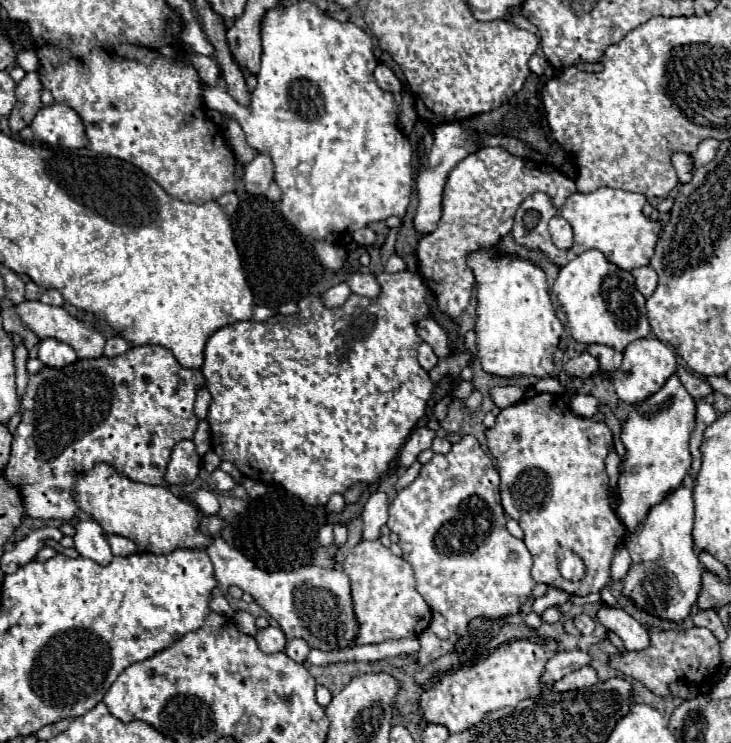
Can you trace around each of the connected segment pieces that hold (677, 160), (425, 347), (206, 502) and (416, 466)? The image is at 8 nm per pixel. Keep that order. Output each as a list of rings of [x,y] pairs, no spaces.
[[[672,153],[672,165],[674,165],[676,173],[678,173],[680,183],[688,183],[692,179],[692,175],[690,175],[690,155]]]
[[[420,343],[420,347],[418,347],[418,361],[420,361],[420,365],[426,371],[432,369],[432,349],[430,349],[428,343]]]
[[[198,489],[196,493],[192,493],[192,495],[190,495],[190,499],[192,499],[192,501],[194,501],[194,505],[196,505],[196,507],[200,507],[200,511],[202,511],[202,513],[206,513],[206,515],[214,515],[214,513],[218,513],[218,509],[220,509],[218,499],[216,499],[216,495],[214,495],[212,491]]]
[[[415,461],[409,468],[404,471],[404,473],[401,473],[396,483],[396,490],[400,491],[412,483],[419,475],[422,466],[423,465],[419,461]]]

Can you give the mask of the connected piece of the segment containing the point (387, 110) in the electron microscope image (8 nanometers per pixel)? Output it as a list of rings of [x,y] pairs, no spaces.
[[[296,1],[292,5],[278,5],[278,7],[270,9],[262,17],[260,35],[262,35],[262,63],[260,63],[260,71],[256,75],[258,87],[252,93],[250,107],[242,107],[236,101],[232,101],[232,97],[228,97],[226,85],[221,77],[218,79],[218,83],[212,85],[212,87],[206,85],[206,83],[200,83],[200,87],[202,87],[202,97],[204,97],[206,107],[212,107],[212,109],[236,119],[246,133],[248,145],[254,147],[258,153],[268,153],[272,157],[274,167],[276,167],[276,183],[282,189],[282,203],[280,203],[282,215],[308,241],[326,241],[326,243],[332,243],[332,245],[348,245],[350,239],[352,239],[352,233],[354,233],[352,229],[362,229],[372,221],[384,221],[390,215],[404,217],[406,207],[410,203],[410,193],[412,193],[412,145],[402,135],[402,131],[398,127],[398,105],[396,105],[392,93],[382,91],[376,85],[374,69],[376,69],[378,61],[374,57],[372,39],[354,23],[350,23],[350,21],[340,23],[340,21],[332,19],[322,9],[318,9],[318,5],[314,5],[312,1]]]

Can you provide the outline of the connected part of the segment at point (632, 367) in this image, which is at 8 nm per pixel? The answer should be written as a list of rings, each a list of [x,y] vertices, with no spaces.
[[[654,337],[638,339],[624,349],[624,361],[622,361],[620,369],[610,373],[610,381],[616,389],[616,395],[624,403],[636,405],[636,403],[642,403],[644,399],[648,399],[648,395],[656,393],[666,383],[666,379],[676,371],[676,367],[678,367],[676,355],[670,349],[670,345],[666,345],[666,343],[662,343],[660,339],[654,339]]]

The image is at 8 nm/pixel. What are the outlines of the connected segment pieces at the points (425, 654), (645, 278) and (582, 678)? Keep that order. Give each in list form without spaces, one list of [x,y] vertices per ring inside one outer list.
[[[426,629],[418,639],[420,639],[420,653],[418,653],[418,663],[420,665],[426,665],[428,661],[432,661],[436,657],[454,651],[454,641],[452,639],[442,641],[430,629]]]
[[[638,267],[632,271],[632,275],[636,277],[636,289],[644,295],[644,297],[650,297],[654,291],[656,291],[656,285],[658,285],[658,277],[656,277],[656,271],[652,267]]]
[[[582,667],[578,671],[572,671],[570,675],[566,675],[564,679],[554,683],[556,691],[572,691],[572,689],[584,689],[584,687],[592,687],[598,683],[598,673],[594,667]]]

